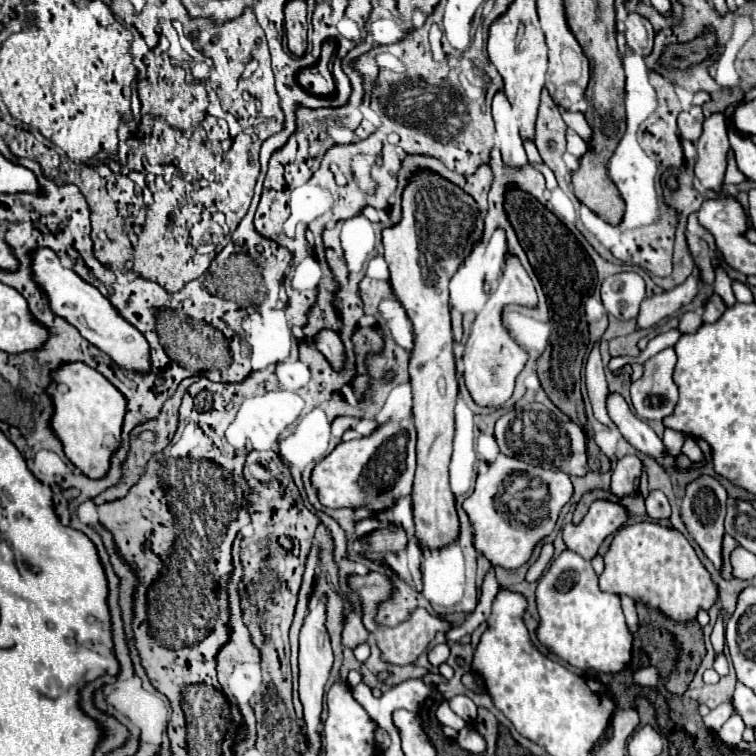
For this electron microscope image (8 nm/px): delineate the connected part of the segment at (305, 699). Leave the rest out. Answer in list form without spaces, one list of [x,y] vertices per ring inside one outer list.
[[[318,596],[314,604],[310,606],[304,624],[300,628],[300,700],[304,706],[304,720],[308,726],[308,738],[312,740],[314,748],[320,750],[320,734],[316,728],[320,726],[320,712],[322,712],[322,700],[324,700],[324,684],[332,670],[332,646],[330,636],[324,626],[326,622],[326,596]]]

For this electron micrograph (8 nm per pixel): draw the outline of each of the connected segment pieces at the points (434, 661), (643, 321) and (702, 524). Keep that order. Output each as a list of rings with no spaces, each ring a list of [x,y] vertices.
[[[441,643],[429,651],[428,660],[433,666],[439,667],[442,663],[446,662],[449,655],[449,646],[446,643]]]
[[[690,274],[688,280],[676,286],[674,290],[646,298],[640,306],[638,328],[652,328],[662,318],[678,312],[684,304],[692,302],[692,298],[698,294],[698,288],[700,288],[700,274]]]
[[[700,476],[686,488],[686,496],[680,504],[680,514],[694,536],[696,544],[702,548],[702,552],[710,558],[710,562],[716,566],[718,572],[722,572],[722,538],[724,538],[724,516],[726,516],[726,490],[720,486],[720,482],[714,476]]]

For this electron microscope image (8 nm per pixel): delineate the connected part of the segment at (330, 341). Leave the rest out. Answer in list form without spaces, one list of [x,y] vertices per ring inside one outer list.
[[[322,330],[316,336],[316,346],[336,372],[344,370],[344,366],[346,366],[346,350],[344,350],[344,344],[342,344],[342,340],[340,340],[340,336],[336,332]]]

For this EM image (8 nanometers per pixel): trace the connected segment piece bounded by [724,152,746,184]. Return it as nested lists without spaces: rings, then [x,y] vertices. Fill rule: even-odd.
[[[730,152],[730,164],[728,164],[728,170],[726,170],[726,184],[740,184],[744,182],[746,178],[742,176],[742,172],[738,172],[736,164],[734,164],[734,152]]]

